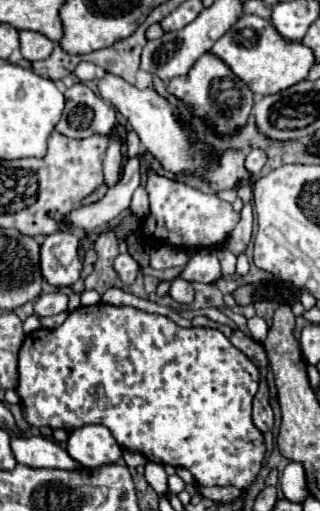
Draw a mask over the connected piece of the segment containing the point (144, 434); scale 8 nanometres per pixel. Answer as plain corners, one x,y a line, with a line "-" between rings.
97,303
91,307
75,309
73,313
69,313
67,321
57,329
39,329
25,337
23,347
19,351
17,393
21,395
21,401
23,401
23,415
29,421
29,425
33,425
33,427
47,425
51,429
61,427
65,431
73,431
87,423
101,423
111,429
115,441
123,449
139,451
153,463
161,463
161,465
169,463
175,467
185,467
191,471
195,481
201,485
219,485
219,487
233,485
239,489
247,489
259,475
259,471
263,467
263,459
265,459
263,433
251,421
251,401
259,389
259,379
261,377
259,377
259,369
255,367
255,363
245,353
241,353
221,331
207,329
207,327
185,329
185,327
179,327
177,323
173,323
169,317
151,315
151,313
133,309
133,307
115,307
115,305

